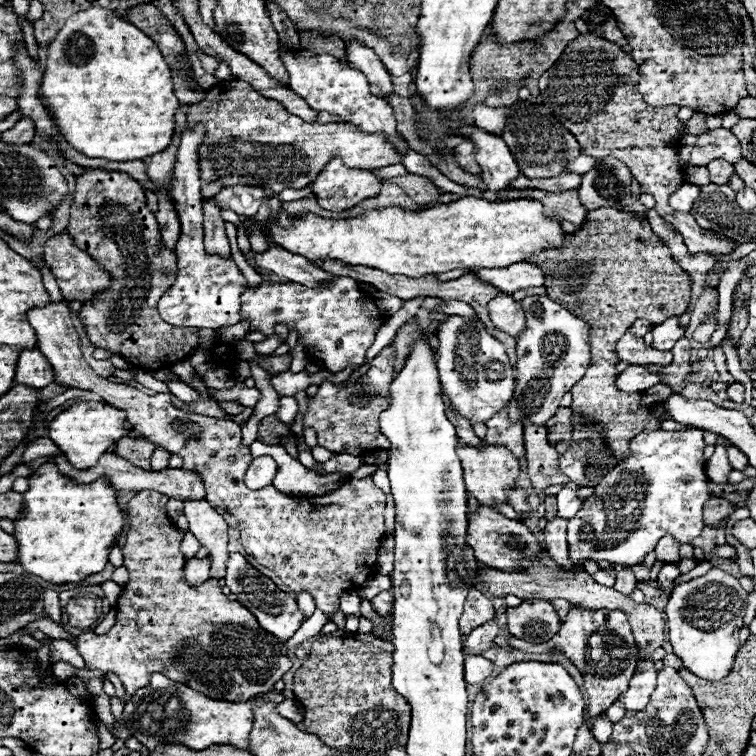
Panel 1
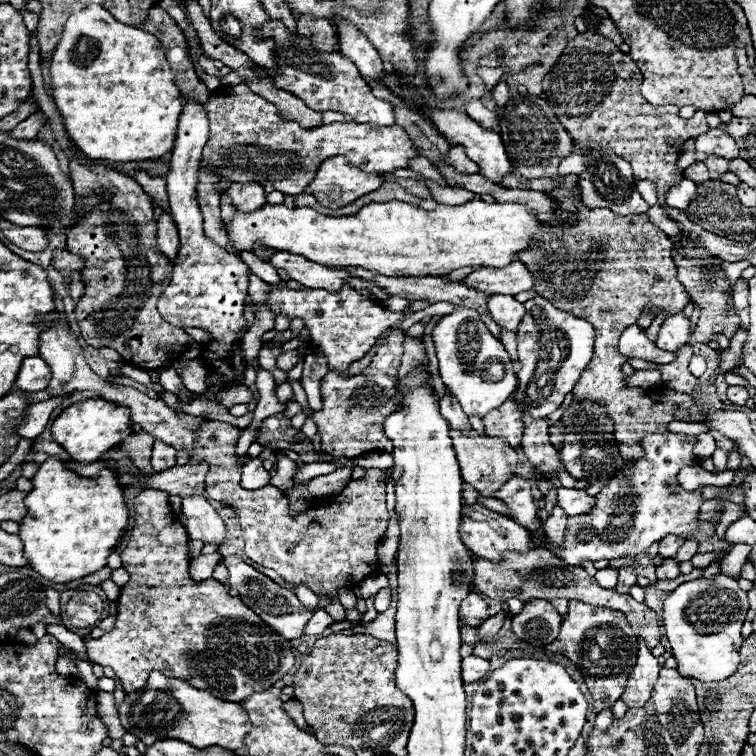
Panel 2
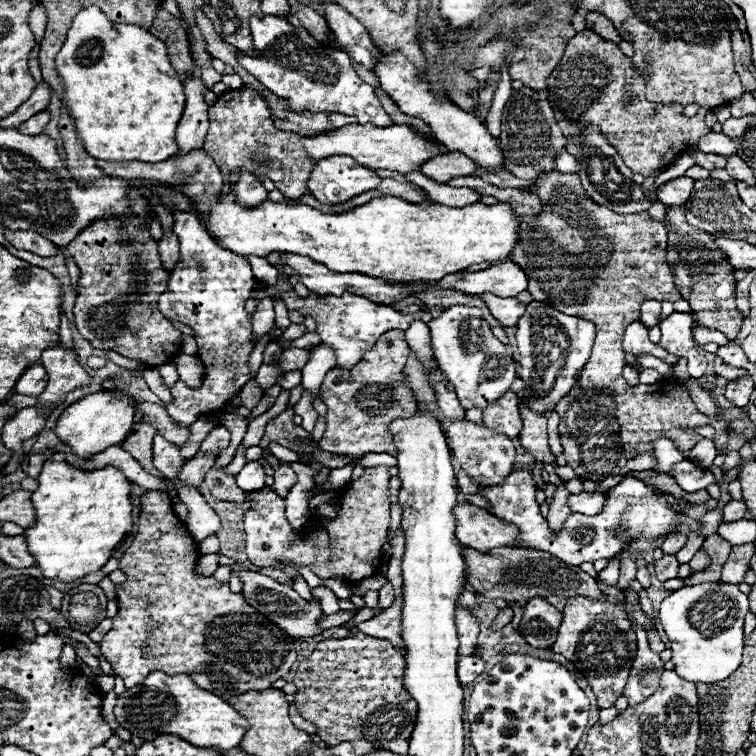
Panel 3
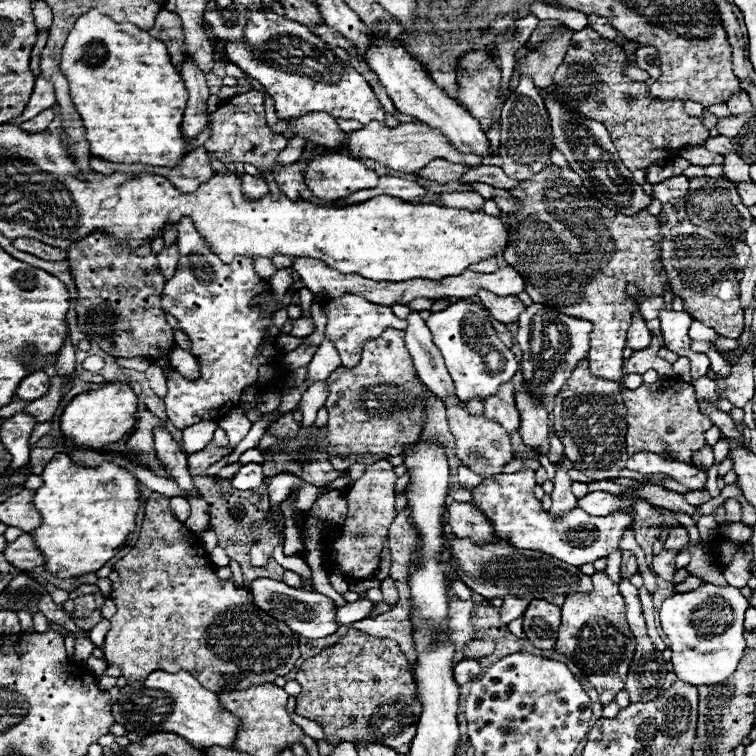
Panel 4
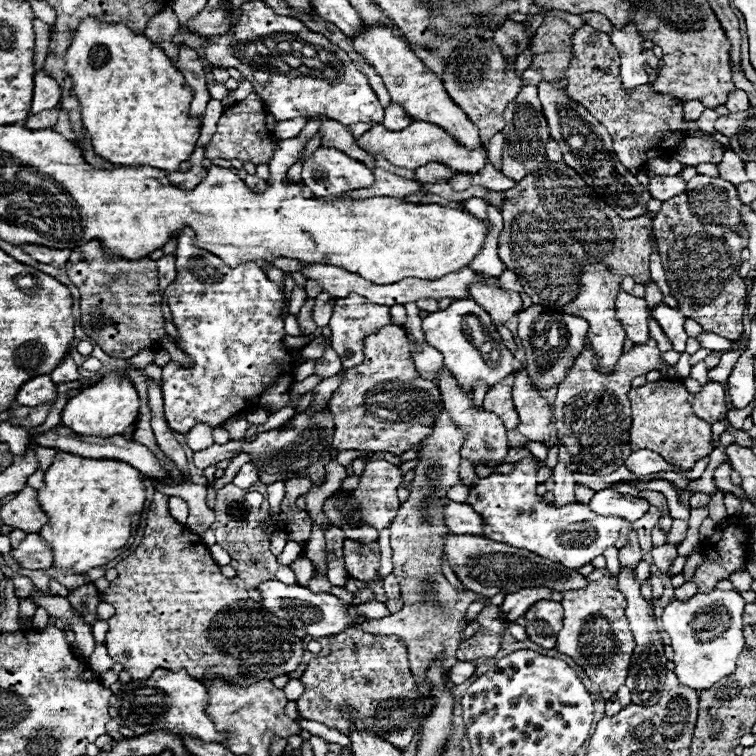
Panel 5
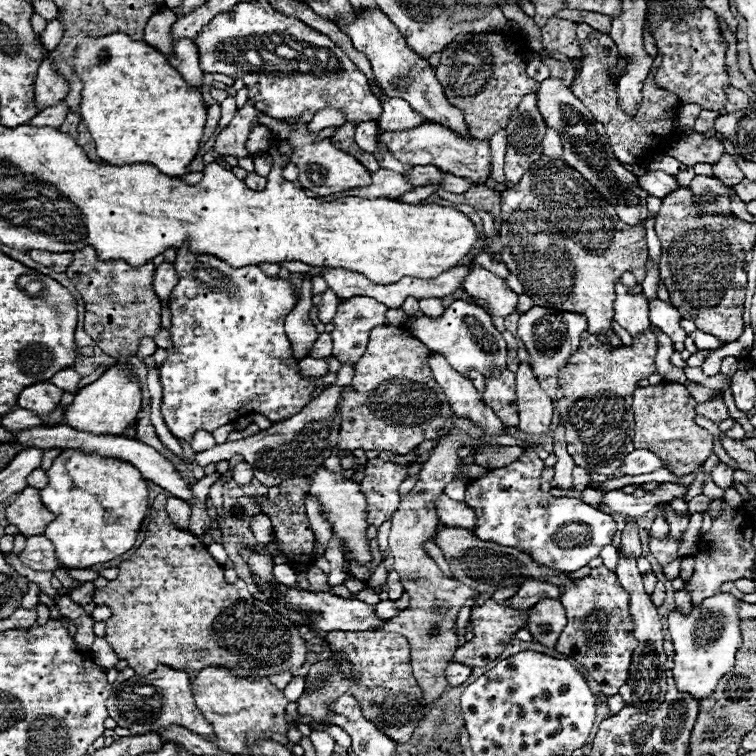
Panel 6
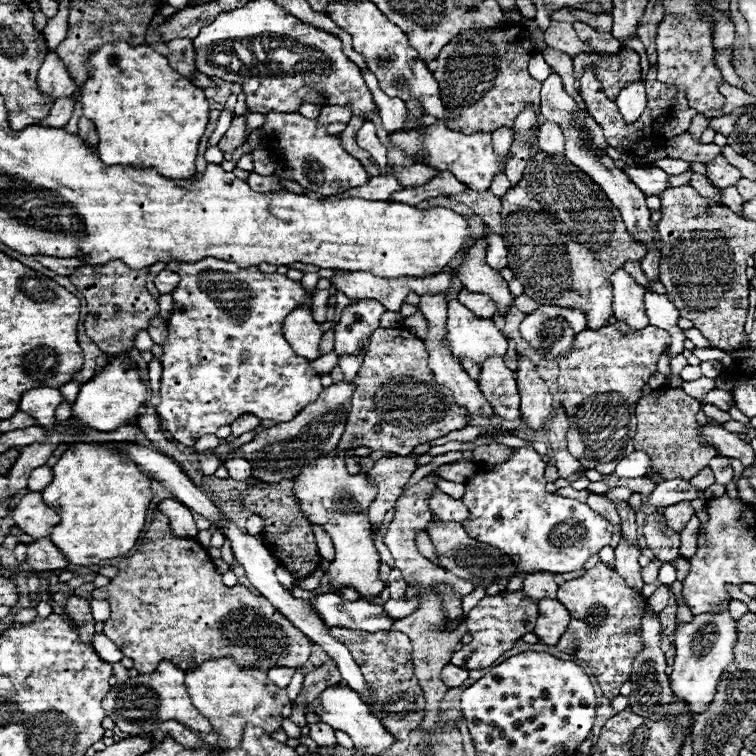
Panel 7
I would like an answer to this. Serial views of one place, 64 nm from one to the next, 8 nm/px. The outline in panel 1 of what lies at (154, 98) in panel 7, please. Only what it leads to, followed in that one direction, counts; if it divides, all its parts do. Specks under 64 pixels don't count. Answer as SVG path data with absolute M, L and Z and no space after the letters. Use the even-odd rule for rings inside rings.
M92 6L88 10L76 12L72 14L66 24L60 28L60 32L56 34L56 38L50 42L48 46L48 56L46 56L46 70L44 70L44 80L40 84L42 96L46 106L50 108L52 116L58 122L58 128L62 132L62 136L66 138L66 142L70 146L74 146L80 154L88 156L88 158L104 158L110 162L130 162L130 160L144 160L156 152L162 152L164 148L168 148L170 140L172 140L172 132L174 132L174 114L180 106L178 98L174 96L174 84L172 84L172 74L170 74L170 66L166 64L164 56L160 54L158 46L154 44L152 38L148 38L140 28L136 28L134 24L118 18L112 10L102 8L102 6Z

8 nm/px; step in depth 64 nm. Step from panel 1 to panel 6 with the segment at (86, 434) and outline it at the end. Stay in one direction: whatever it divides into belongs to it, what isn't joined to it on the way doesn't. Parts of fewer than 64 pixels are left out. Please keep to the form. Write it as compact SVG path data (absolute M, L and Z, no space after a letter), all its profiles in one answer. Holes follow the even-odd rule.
M118 364L108 368L96 382L76 392L76 398L64 412L64 424L80 432L122 434L138 418L138 412L142 408L140 404L142 404L142 392L140 392L138 380L134 378L130 368L126 368L124 364Z

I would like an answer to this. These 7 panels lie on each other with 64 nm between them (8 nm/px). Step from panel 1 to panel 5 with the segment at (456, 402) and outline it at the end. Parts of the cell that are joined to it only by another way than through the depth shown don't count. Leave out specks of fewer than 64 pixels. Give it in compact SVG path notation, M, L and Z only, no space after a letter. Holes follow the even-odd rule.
M454 300L446 310L434 312L422 320L426 340L444 354L444 364L460 384L464 392L472 392L476 382L484 382L488 388L506 376L514 374L512 352L504 346L502 336L492 324L490 316L474 300Z

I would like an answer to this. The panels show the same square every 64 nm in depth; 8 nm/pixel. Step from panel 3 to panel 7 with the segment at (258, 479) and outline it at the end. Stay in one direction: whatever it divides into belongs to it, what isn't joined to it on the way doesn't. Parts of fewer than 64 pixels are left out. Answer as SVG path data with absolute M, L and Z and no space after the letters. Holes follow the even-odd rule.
M244 458L226 460L226 468L228 468L230 478L234 478L234 480L238 480L238 482L246 482L246 480L252 476L252 468L250 468L248 460L244 460Z

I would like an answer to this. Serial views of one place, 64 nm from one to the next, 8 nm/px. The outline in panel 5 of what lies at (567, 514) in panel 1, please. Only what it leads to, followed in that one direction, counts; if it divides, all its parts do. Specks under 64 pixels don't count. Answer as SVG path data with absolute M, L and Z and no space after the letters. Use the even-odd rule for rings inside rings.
M600 490L592 496L588 502L588 508L596 514L604 516L624 516L628 522L638 520L648 512L648 502L644 498L634 498L634 496L624 496L616 490Z

